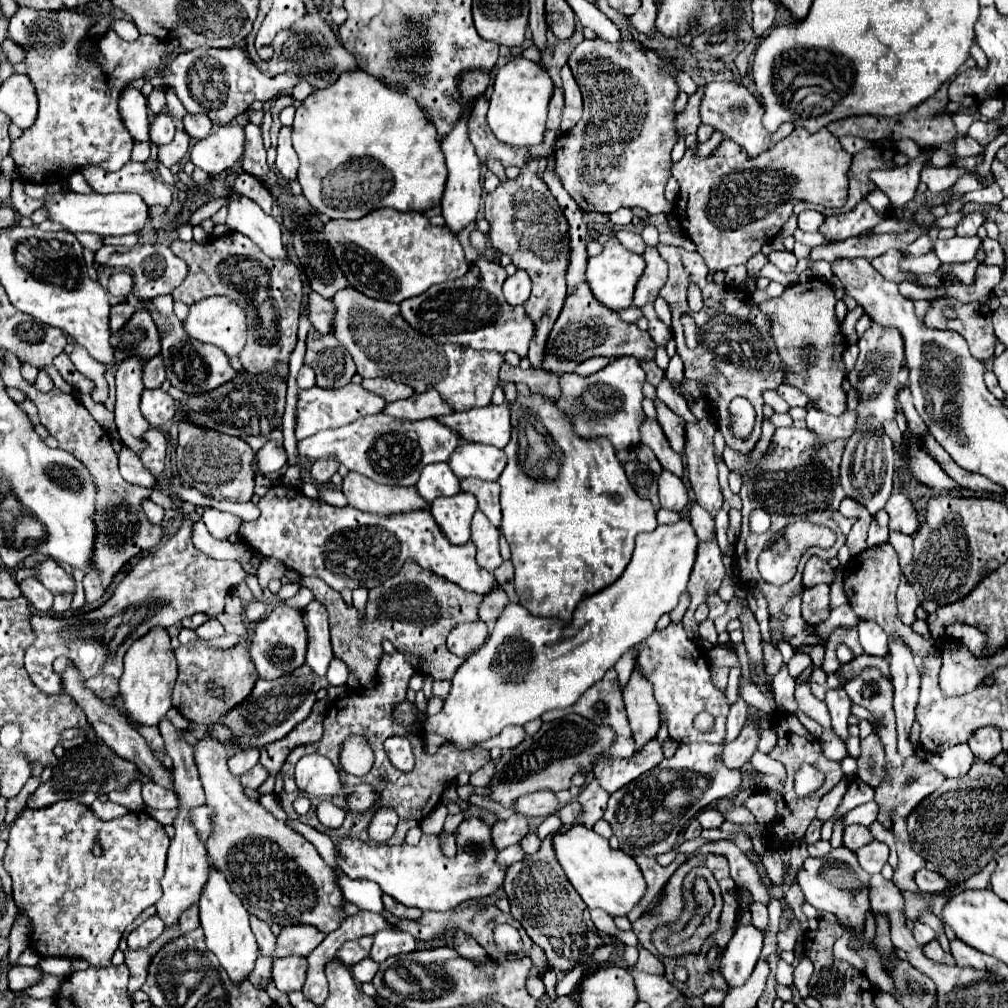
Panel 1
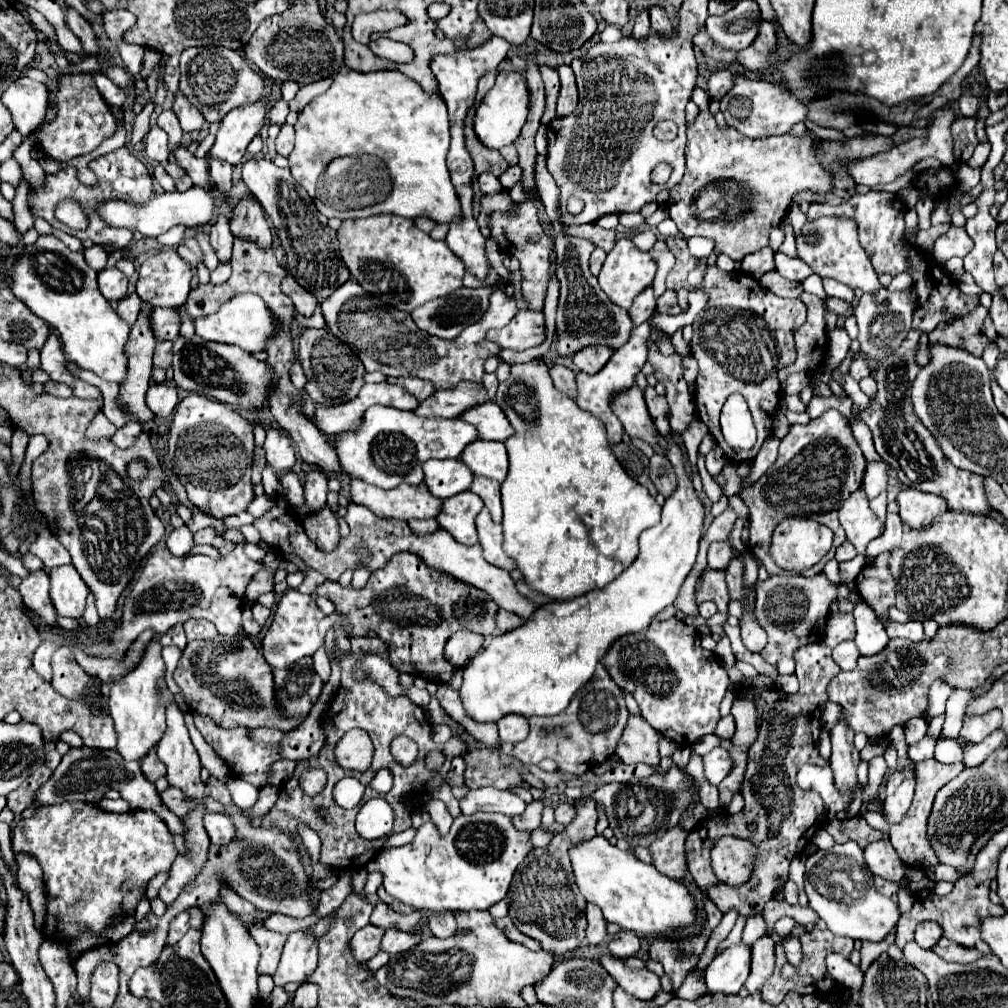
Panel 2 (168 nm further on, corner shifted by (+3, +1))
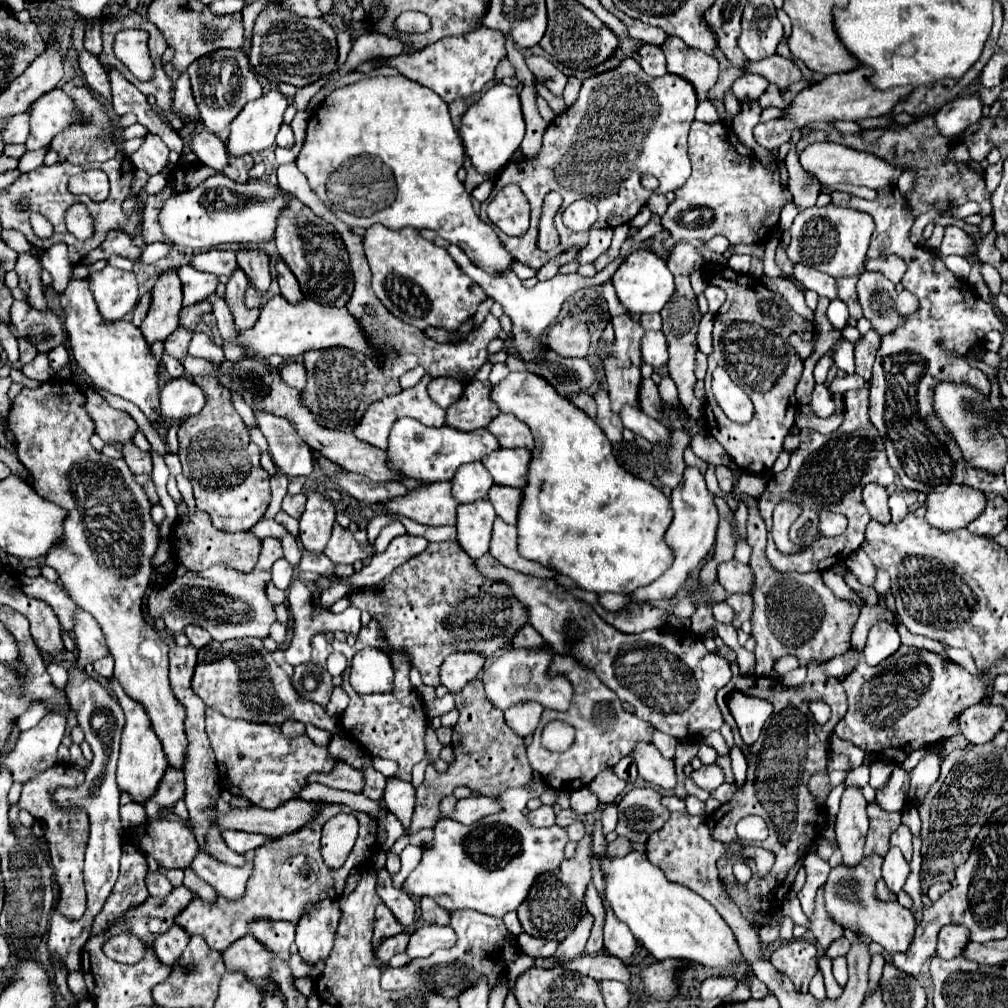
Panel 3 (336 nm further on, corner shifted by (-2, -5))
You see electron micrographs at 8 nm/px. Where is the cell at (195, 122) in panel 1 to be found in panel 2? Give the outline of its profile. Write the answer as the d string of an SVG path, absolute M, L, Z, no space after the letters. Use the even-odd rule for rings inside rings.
M176 92L172 110L174 110L174 114L178 116L184 132L198 132L198 130L202 128L202 124L204 124L202 114L186 100L186 96L184 96L182 92Z

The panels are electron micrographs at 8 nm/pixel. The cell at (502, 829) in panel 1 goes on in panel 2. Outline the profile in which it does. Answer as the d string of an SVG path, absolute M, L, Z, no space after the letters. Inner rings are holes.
M534 800L532 804L526 806L526 810L520 816L514 818L514 826L518 826L518 830L536 830L542 820L542 808L544 808L544 802Z

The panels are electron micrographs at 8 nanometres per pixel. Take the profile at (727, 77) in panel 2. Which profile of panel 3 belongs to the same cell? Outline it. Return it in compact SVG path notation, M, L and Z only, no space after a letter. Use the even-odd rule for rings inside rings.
M743 74L741 78L737 78L731 84L731 92L743 104L743 102L759 100L759 96L767 90L767 86L769 86L769 82L763 76L759 76L759 74Z

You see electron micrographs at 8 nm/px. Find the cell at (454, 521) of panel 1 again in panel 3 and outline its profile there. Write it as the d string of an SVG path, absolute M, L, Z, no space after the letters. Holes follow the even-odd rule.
M475 500L471 504L459 504L457 508L457 540L461 548L471 556L479 558L489 550L491 526L495 510L489 500Z

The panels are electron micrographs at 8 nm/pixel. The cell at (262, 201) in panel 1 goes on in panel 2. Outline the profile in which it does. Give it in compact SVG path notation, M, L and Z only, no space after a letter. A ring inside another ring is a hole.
M256 198L242 200L236 206L234 218L230 222L230 230L234 238L256 242L264 250L272 246L272 232L268 226L268 218L264 216L262 206L258 204Z

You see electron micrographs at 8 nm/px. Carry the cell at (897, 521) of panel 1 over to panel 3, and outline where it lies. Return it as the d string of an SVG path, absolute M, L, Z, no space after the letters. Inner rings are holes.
M951 484L943 494L929 494L925 500L925 520L939 530L959 530L975 520L985 508L983 492Z

